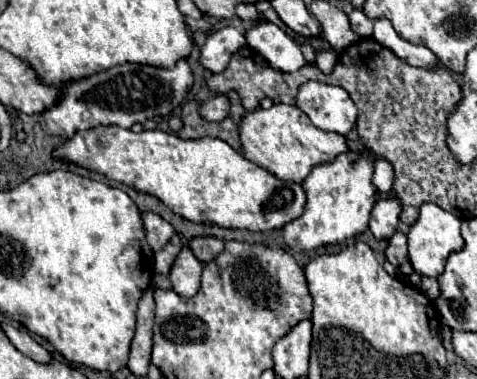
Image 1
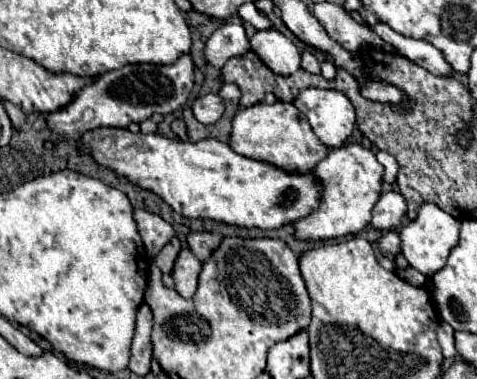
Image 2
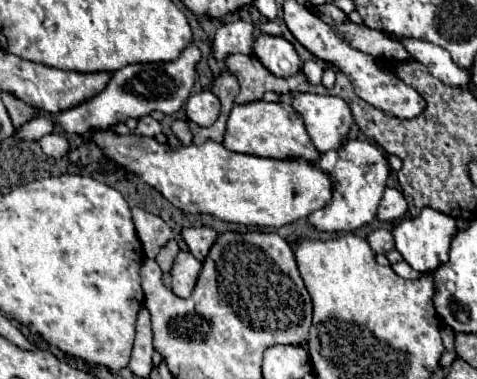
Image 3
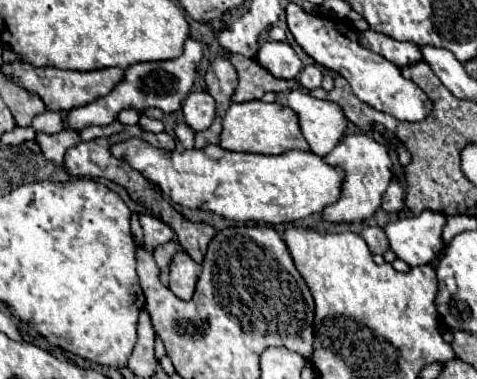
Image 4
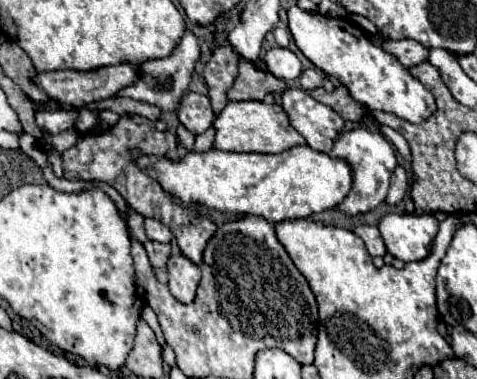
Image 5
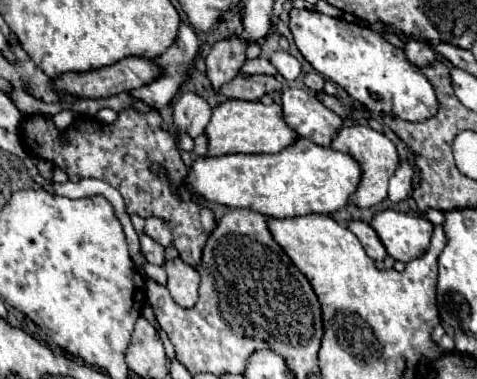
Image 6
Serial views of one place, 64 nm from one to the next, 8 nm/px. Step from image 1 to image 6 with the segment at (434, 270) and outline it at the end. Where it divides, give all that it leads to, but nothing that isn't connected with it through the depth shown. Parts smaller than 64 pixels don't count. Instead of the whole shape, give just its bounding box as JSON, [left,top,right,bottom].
[370,210,434,262]

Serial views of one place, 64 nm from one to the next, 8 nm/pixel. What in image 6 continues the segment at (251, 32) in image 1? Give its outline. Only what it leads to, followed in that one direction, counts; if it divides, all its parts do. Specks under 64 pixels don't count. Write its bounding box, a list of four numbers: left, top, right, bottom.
[270,50,302,82]

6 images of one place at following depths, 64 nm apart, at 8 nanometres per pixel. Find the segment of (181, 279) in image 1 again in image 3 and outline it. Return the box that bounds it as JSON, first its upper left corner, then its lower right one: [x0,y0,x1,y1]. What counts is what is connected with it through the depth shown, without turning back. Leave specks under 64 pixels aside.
[172,252,202,298]

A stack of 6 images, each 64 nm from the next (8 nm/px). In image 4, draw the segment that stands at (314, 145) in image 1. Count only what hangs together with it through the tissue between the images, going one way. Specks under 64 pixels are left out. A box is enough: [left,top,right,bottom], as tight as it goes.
[220,100,310,154]

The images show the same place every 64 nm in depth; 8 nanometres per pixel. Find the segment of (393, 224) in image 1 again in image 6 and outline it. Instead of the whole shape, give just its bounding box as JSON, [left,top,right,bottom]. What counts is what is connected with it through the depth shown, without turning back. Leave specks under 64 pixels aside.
[388,162,412,202]

